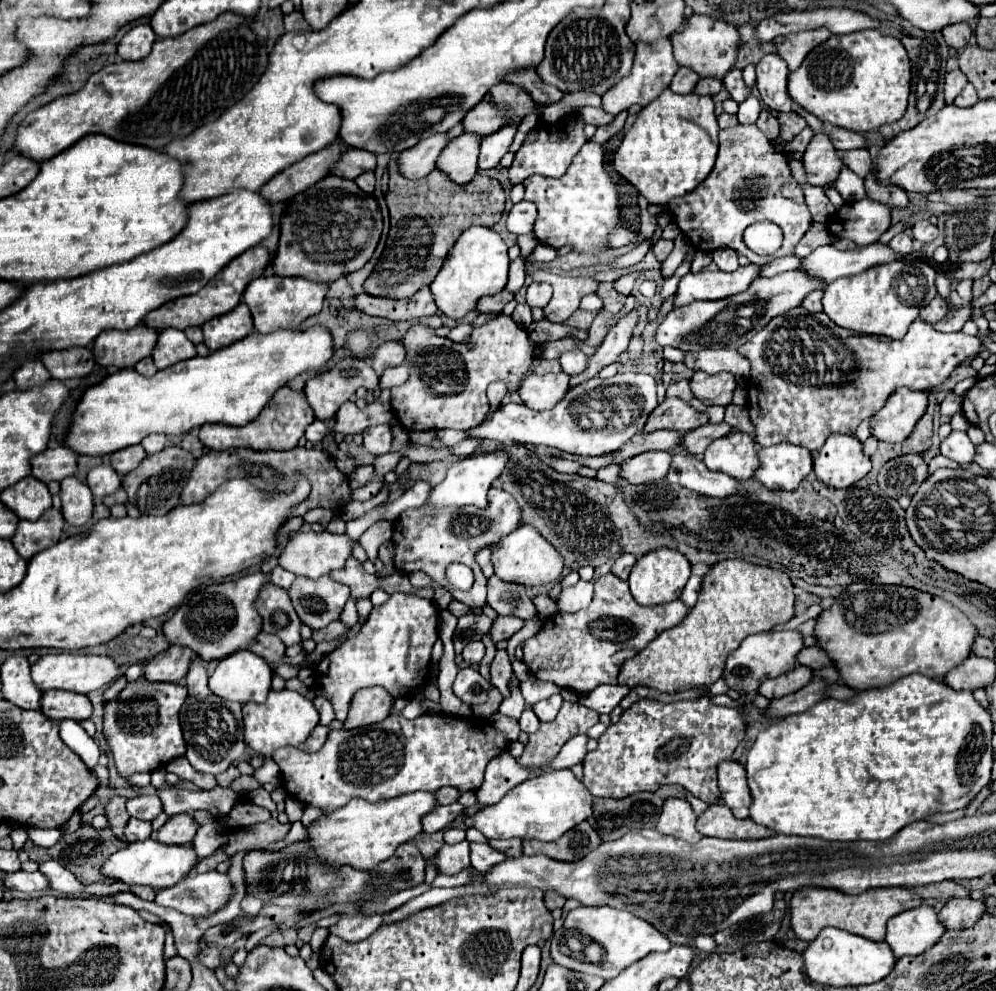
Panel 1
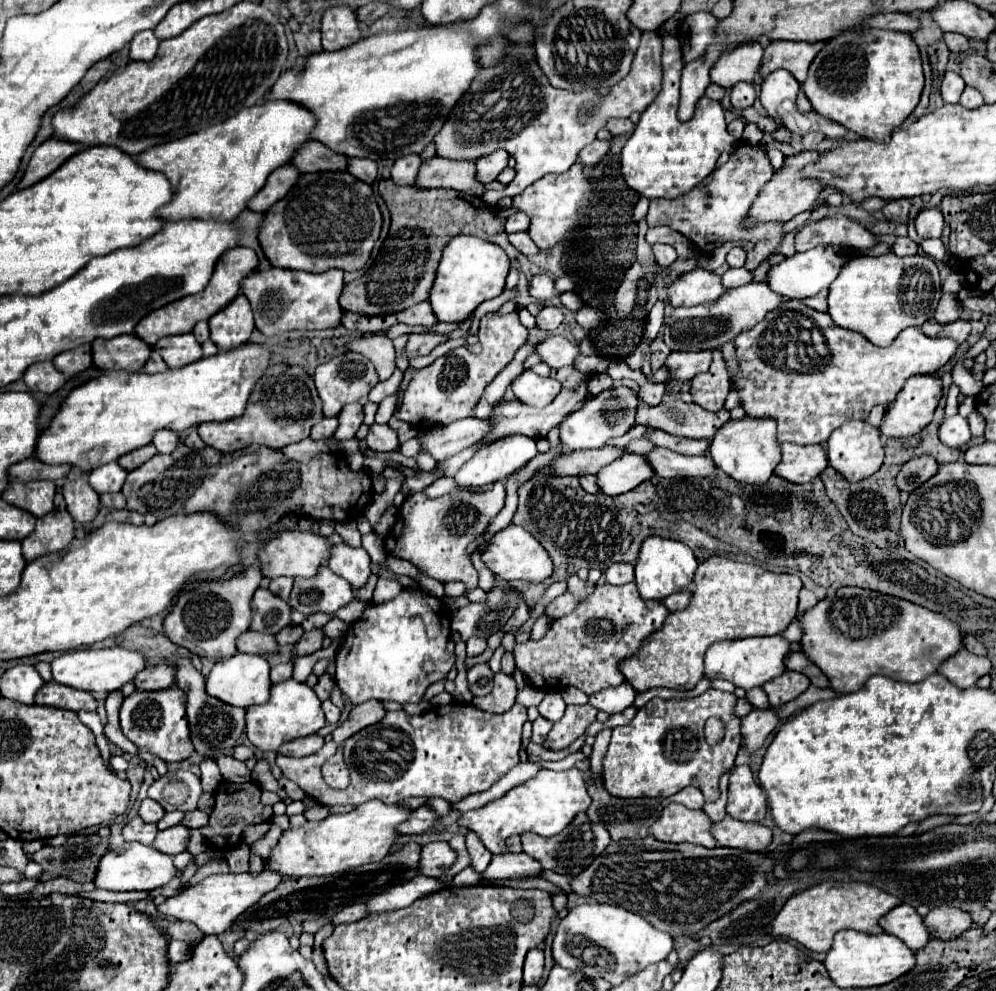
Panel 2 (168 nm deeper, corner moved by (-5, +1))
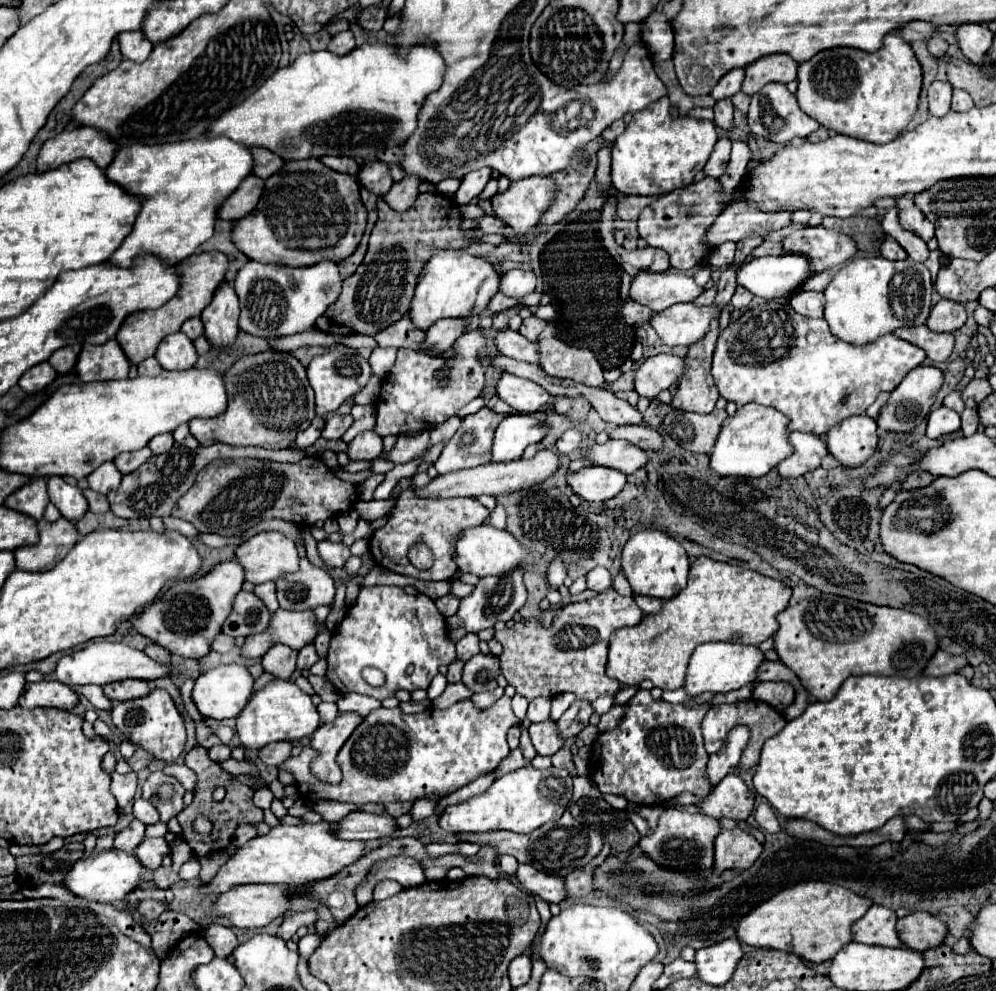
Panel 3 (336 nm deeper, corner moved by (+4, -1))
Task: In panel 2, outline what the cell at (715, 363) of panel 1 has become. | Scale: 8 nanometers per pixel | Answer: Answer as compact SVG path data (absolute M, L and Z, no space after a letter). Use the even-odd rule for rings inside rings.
M713 350L703 352L671 352L665 360L665 366L671 370L671 378L691 380L701 372L707 372L713 360Z

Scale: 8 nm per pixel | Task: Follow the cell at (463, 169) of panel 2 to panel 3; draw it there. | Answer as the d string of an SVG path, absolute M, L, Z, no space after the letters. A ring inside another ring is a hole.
M406 176L402 182L396 182L388 194L384 194L384 202L394 208L396 212L404 212L406 208L410 208L418 196L418 184L422 180L414 178L414 176Z

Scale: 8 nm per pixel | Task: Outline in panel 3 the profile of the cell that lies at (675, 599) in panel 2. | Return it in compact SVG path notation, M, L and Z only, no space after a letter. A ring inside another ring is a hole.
M634 594L634 600L636 600L638 608L640 608L644 614L656 614L656 612L660 612L660 608L662 608L662 600L658 600L658 598Z

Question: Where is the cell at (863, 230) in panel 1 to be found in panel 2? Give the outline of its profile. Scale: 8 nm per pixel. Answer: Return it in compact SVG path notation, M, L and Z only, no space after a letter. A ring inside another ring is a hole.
M833 214L803 226L795 238L797 252L805 252L819 244L839 244L855 250L869 250L879 244L879 236L869 232L857 220L845 214Z

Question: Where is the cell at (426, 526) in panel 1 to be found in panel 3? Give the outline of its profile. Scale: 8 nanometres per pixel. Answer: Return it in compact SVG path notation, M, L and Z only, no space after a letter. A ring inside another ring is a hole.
M408 488L398 498L392 516L388 522L374 530L370 538L370 554L374 562L390 572L406 574L422 580L450 580L458 566L450 554L450 542L454 534L464 530L466 526L478 526L488 518L488 510L476 498L450 498L450 500L434 500L434 498L416 498L414 488ZM424 542L434 552L434 566L430 570L416 570L408 560L408 550L412 544Z

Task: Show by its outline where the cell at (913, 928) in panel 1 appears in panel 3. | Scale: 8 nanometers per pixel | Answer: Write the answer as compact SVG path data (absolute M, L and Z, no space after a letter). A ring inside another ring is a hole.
M872 906L856 924L852 926L852 940L872 946L902 948L902 942L896 934L896 914L884 906Z

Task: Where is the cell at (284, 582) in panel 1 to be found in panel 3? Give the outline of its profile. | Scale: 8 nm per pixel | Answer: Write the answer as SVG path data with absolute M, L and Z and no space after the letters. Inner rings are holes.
M266 582L266 584L260 584L260 586L254 586L254 594L266 604L266 608L268 608L270 612L276 612L276 610L278 610L278 600L276 600L274 582Z

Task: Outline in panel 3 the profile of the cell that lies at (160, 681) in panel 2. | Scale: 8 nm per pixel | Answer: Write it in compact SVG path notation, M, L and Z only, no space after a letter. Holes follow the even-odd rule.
M118 680L118 682L110 682L104 688L104 694L114 702L124 702L124 700L132 700L132 698L142 698L150 692L150 686L146 680Z

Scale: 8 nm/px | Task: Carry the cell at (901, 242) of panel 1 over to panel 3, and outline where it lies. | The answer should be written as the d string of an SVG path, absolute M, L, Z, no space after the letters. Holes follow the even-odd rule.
M888 238L888 240L880 246L880 254L882 254L884 258L888 258L888 260L906 260L906 258L908 258L906 250L904 250L896 240L892 240L892 238Z

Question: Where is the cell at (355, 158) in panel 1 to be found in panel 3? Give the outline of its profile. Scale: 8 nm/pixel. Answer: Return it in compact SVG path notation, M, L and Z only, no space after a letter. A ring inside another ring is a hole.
M250 148L250 154L254 158L254 166L252 166L252 174L258 178L268 178L274 172L278 172L278 168L284 164L280 156L272 154L270 150L264 148Z

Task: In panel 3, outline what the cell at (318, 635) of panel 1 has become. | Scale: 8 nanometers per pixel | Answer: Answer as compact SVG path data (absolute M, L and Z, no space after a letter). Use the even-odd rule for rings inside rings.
M276 644L262 658L264 672L268 672L268 674L272 674L276 678L288 680L292 676L292 672L296 670L296 656L298 656L296 650L286 648L282 644Z

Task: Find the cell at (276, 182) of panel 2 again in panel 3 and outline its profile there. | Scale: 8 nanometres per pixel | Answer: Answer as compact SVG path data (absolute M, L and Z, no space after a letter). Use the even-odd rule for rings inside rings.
M246 176L242 184L232 192L220 206L218 206L218 218L220 220L240 220L248 212L254 210L254 204L258 204L258 196L262 194L262 178L256 176Z

